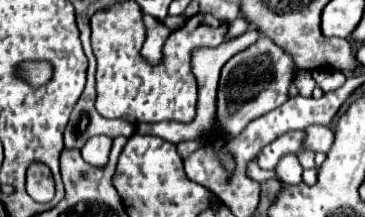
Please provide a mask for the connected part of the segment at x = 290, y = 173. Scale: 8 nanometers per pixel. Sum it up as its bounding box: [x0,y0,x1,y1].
[275,153,303,185]

